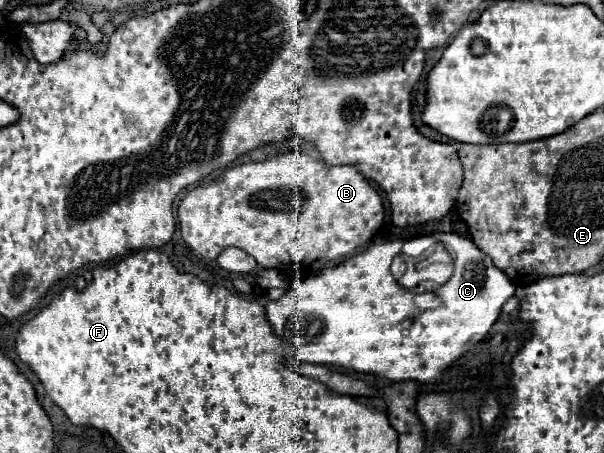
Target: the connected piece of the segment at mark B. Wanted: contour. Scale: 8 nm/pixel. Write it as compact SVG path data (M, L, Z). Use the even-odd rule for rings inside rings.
M284 153L266 161L242 163L224 171L222 177L190 189L178 205L182 239L202 257L216 259L226 247L240 247L263 268L300 265L302 276L320 272L327 262L341 261L368 245L384 225L385 209L380 195L352 165L330 167L304 153Z

